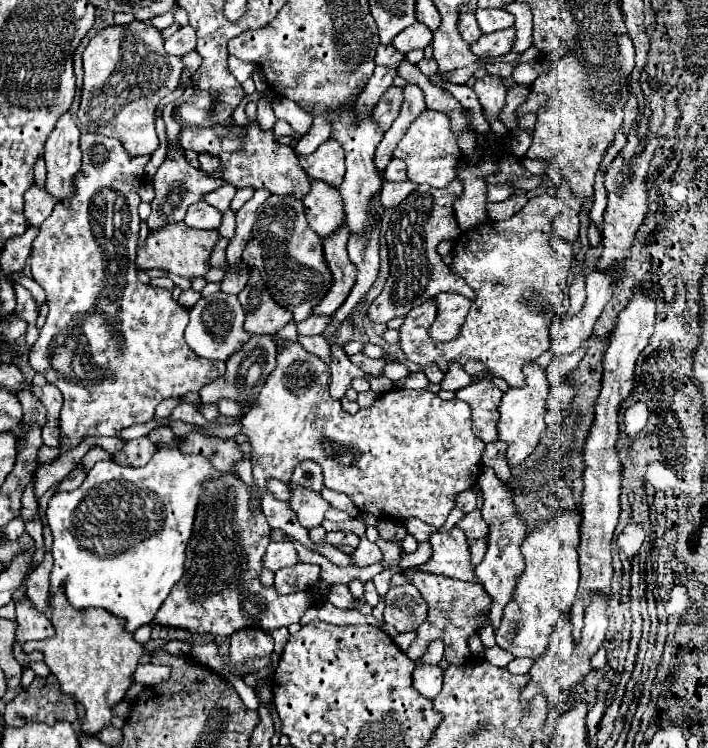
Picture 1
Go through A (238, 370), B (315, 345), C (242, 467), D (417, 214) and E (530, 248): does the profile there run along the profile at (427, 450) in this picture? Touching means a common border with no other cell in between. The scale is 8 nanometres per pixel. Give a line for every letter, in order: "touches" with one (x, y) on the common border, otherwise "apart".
A: touches (269, 373)
B: touches (312, 353)
C: touches (252, 473)
D: apart
E: apart

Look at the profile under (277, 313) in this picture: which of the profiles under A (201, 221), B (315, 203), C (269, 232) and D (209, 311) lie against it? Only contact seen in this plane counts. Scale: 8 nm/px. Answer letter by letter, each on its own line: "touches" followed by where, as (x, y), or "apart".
A: apart
B: apart
C: touches (270, 292)
D: touches (244, 316)

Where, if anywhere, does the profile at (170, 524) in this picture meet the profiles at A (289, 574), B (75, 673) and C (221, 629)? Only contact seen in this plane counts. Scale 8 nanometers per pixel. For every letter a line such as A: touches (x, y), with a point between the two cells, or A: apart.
A: apart
B: touches (92, 606)
C: touches (187, 545)

